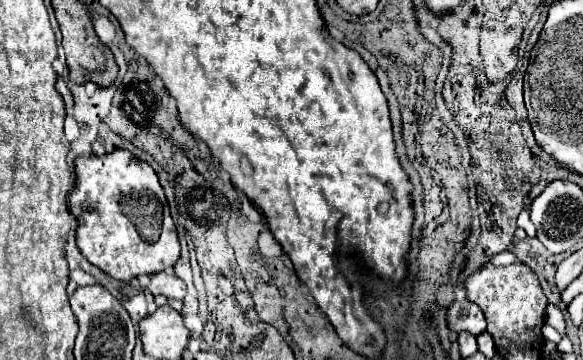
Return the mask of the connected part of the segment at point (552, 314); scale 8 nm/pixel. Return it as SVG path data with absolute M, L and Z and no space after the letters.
M548 304L548 308L546 308L546 324L556 328L562 336L567 335L564 314L554 304Z

